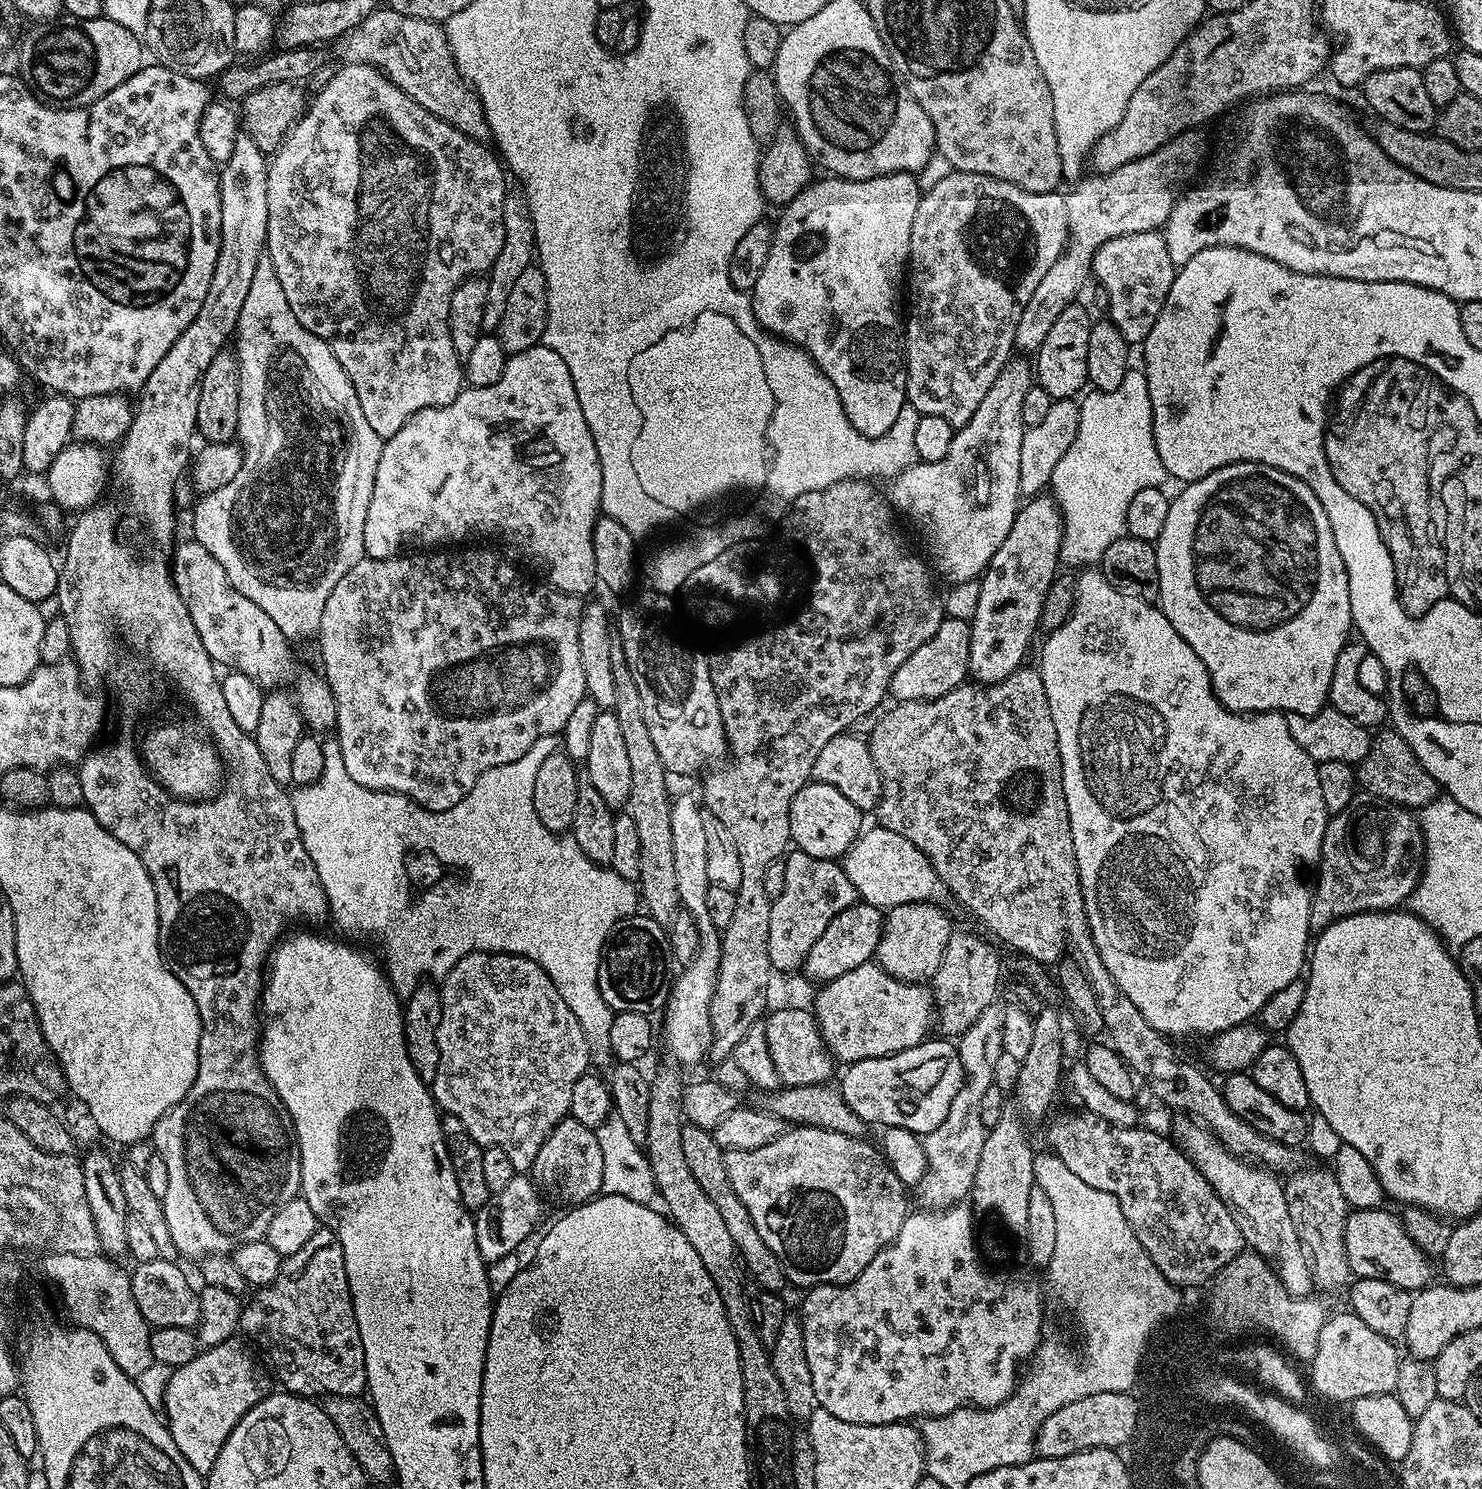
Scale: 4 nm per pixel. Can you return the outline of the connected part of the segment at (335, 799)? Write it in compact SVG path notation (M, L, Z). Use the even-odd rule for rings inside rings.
M556 736L538 738L538 742L534 742L534 746L530 746L530 750L526 750L522 758L486 770L480 775L478 782L474 782L466 798L458 802L458 806L441 812L431 812L429 808L423 808L422 805L415 804L410 797L397 792L379 792L373 788L358 786L358 782L350 778L346 770L346 762L342 762L340 743L334 738L328 738L323 741L323 745L320 777L313 784L299 785L295 789L296 792L291 793L294 818L298 818L298 830L302 834L306 854L310 854L310 862L314 862L318 870L322 890L326 890L331 919L336 919L337 926L344 932L373 932L376 935L376 940L380 943L381 950L384 951L382 967L388 973L388 980L397 996L406 998L414 994L414 990L425 978L447 976L462 957L472 952L509 952L515 956L530 958L540 964L542 970L546 970L546 974L552 977L554 986L558 986L562 998L566 1001L566 1006L574 1010L580 1024L583 1020L604 1020L604 1008L608 1003L600 999L600 987L598 986L600 956L604 952L604 943L612 927L637 911L638 888L633 881L622 878L617 872L586 858L586 854L582 854L582 849L578 846L578 842L574 842L571 834L551 832L546 830L546 826L542 826L542 822L538 822L538 814L534 814L534 802L532 801L534 778L538 775L542 762L546 762L546 758L550 758L550 754L558 750Z

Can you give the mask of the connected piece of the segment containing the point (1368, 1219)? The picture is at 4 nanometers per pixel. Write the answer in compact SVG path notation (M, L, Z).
M1387 1207L1357 1208L1349 1211L1344 1221L1344 1249L1353 1277L1378 1278L1399 1288L1419 1290L1433 1283L1433 1261L1406 1234L1399 1215L1387 1212Z

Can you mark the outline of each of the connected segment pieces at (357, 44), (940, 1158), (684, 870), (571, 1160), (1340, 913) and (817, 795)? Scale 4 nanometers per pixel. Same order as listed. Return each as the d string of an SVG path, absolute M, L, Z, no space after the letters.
M387 6L377 7L354 31L339 41L341 61L344 64L369 64L384 73L384 77L398 90L402 90L418 106L430 110L450 126L465 132L474 140L489 139L488 123L472 85L460 77L452 51L448 46L448 36L443 27L434 20L410 18L395 12Z
M999 1007L988 1008L958 1038L960 1061L964 1067L964 1085L954 1094L942 1126L933 1132L923 1133L924 1153L928 1159L928 1169L914 1185L914 1200L921 1209L942 1212L945 1208L967 1201L974 1186L974 1174L978 1174L978 1158L982 1158L982 1142L986 1131L986 1120L980 1113L984 1095L996 1076L996 1063L1004 1056L1002 1034L1004 1033L1004 1013Z
M680 796L671 801L670 829L674 850L674 878L678 882L678 894L683 911L690 913L698 926L700 945L696 956L689 964L683 965L684 972L675 977L672 995L663 1009L664 1044L668 1052L680 1064L696 1064L708 1055L712 1044L712 1027L710 1026L710 1004L714 998L714 988L720 966L721 929L710 922L710 913L706 910L706 822L705 809L701 801L692 796Z
M571 1118L560 1120L546 1142L542 1142L542 1150L538 1150L538 1158L534 1158L530 1176L541 1189L547 1192L548 1188L549 1194L557 1196L564 1206L583 1204L601 1195L603 1156L595 1131Z
M1357 795L1352 804L1335 813L1326 826L1320 866L1314 880L1310 929L1325 928L1359 912L1399 909L1420 880L1423 854L1424 833L1409 809L1399 804L1385 806L1375 796Z
M809 782L794 794L790 802L790 834L791 843L799 851L810 854L814 858L836 860L843 857L848 847L862 831L862 813L850 798L838 794L834 786Z

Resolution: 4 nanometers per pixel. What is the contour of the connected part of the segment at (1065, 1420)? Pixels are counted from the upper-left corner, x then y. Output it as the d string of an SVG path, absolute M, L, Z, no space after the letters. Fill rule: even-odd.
M1103 1392L1088 1401L1070 1402L1062 1410L1054 1410L1036 1435L1036 1444L1056 1444L1056 1452L1078 1454L1090 1450L1093 1443L1120 1443L1132 1430L1135 1409L1132 1400Z

